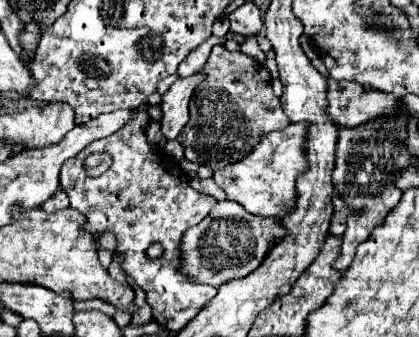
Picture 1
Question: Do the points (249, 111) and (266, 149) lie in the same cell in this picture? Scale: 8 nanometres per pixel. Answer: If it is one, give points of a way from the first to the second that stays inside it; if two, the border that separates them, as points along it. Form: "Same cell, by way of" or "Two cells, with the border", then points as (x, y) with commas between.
Two cells, with the border (214, 171), (224, 169), (228, 165), (241, 161), (256, 148), (256, 145), (260, 143), (261, 138), (265, 134), (286, 129), (291, 123)

